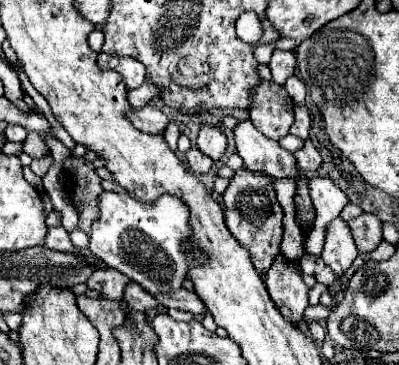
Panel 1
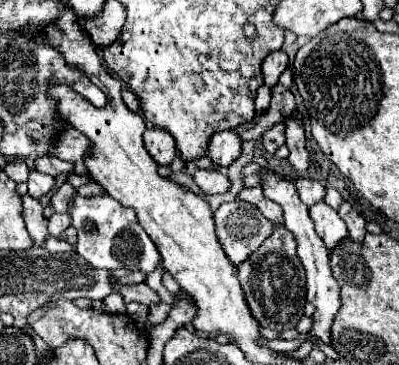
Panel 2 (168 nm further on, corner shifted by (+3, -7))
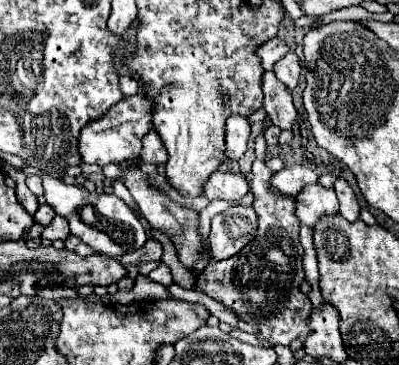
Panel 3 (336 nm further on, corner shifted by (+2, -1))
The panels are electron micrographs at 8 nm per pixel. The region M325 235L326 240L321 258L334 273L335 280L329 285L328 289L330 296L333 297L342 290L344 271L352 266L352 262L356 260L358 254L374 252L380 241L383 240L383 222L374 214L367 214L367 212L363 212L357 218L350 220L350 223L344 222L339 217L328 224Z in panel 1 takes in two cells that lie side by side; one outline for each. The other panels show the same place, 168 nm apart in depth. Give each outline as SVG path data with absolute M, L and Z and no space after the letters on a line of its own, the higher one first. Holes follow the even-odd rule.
M363 212L357 218L350 220L349 226L359 253L374 252L383 240L383 222L374 214Z
M341 217L328 224L325 235L321 258L334 273L335 280L328 289L330 296L333 297L342 290L344 271L352 266L359 252L354 245L349 223L344 222Z

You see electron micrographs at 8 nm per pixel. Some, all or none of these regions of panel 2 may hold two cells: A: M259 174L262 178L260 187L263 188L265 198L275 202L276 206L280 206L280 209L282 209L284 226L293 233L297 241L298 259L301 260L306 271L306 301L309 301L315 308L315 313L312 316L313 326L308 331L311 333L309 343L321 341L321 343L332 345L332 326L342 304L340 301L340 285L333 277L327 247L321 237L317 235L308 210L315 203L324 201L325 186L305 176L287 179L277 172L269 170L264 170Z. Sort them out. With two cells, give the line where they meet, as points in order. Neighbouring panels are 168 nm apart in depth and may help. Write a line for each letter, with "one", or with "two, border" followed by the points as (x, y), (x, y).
A: two, border (290, 179), (298, 197), (307, 208)

